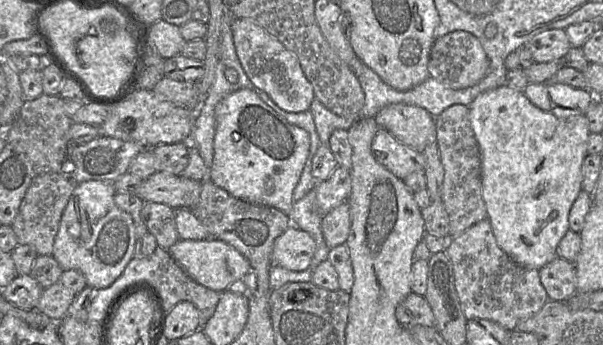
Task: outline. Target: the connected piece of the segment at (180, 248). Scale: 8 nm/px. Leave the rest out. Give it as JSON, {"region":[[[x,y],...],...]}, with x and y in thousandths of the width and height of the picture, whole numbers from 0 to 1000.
{"region":[[[360,690],[300,696],[279,730],[307,788],[328,823],[358,846],[370,846],[390,814],[401,812],[416,786],[411,754],[390,719]]]}

